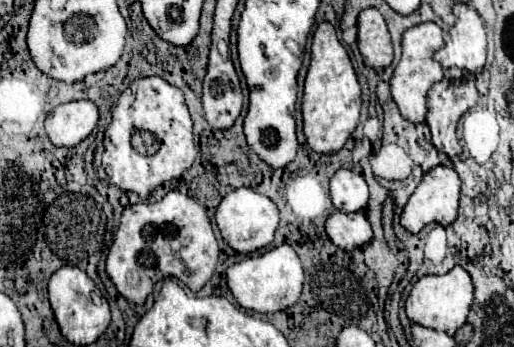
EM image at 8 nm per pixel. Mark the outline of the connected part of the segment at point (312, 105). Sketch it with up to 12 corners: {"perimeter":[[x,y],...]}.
{"perimeter":[[335,27],[313,33],[301,103],[307,145],[339,151],[361,87]]}

